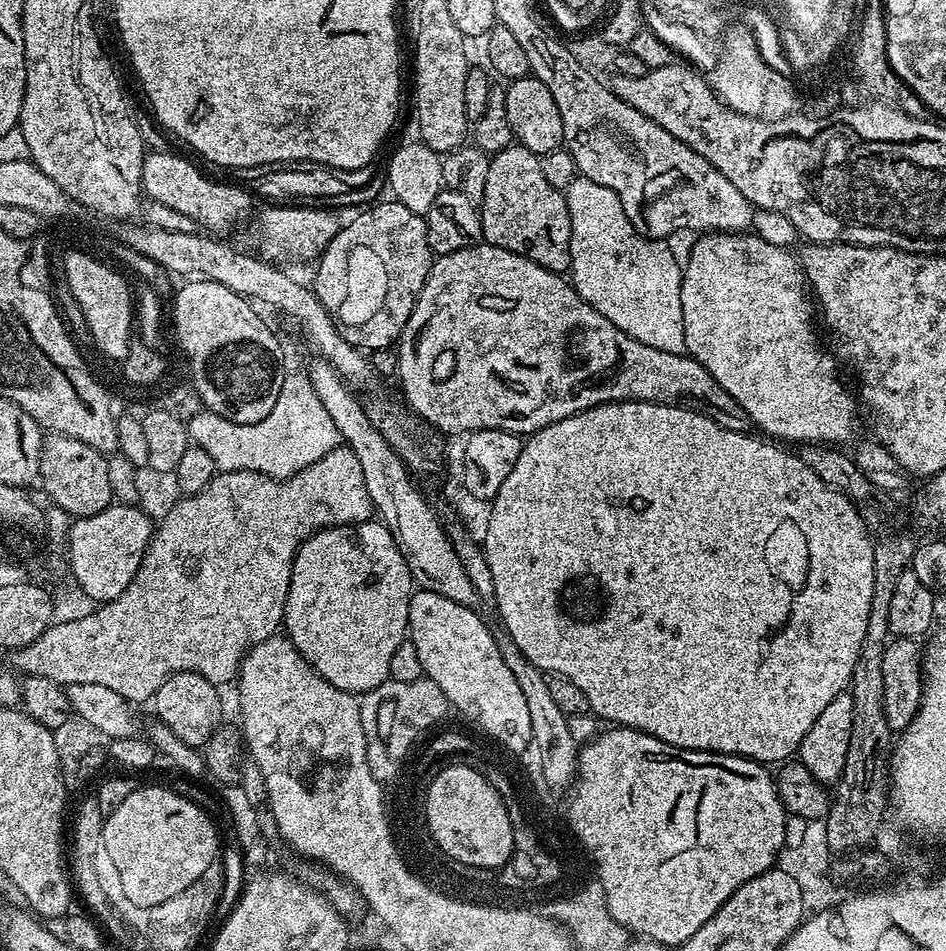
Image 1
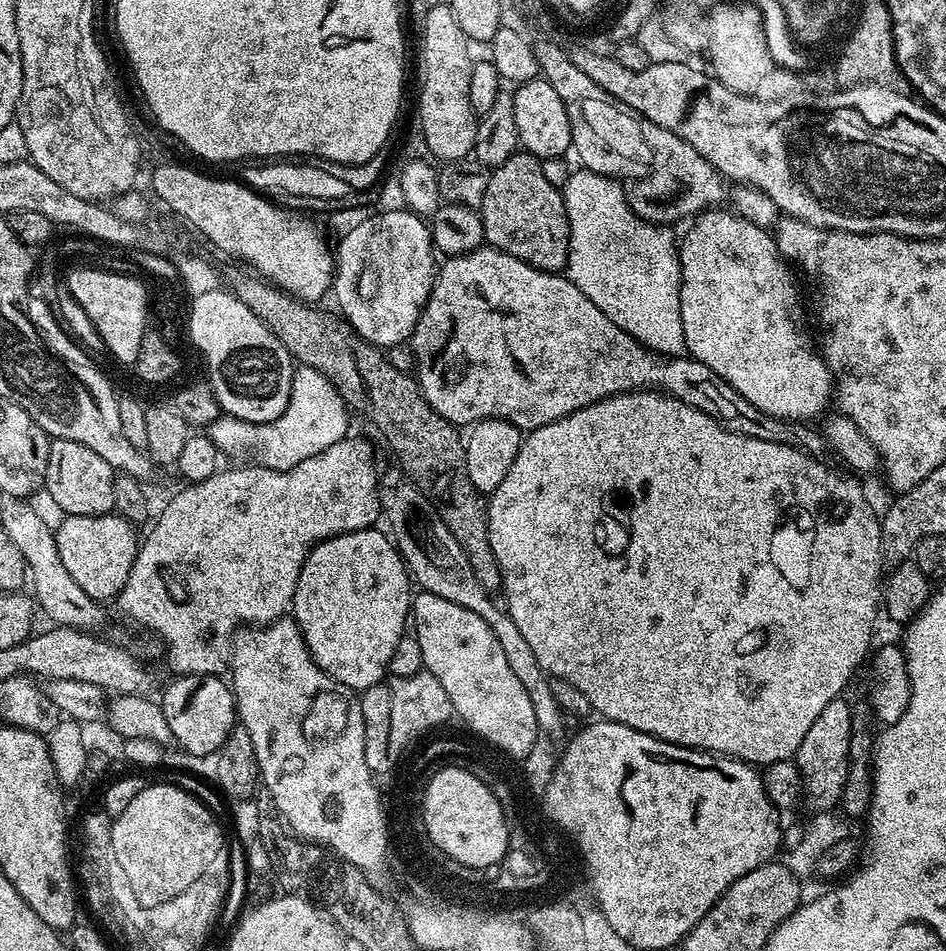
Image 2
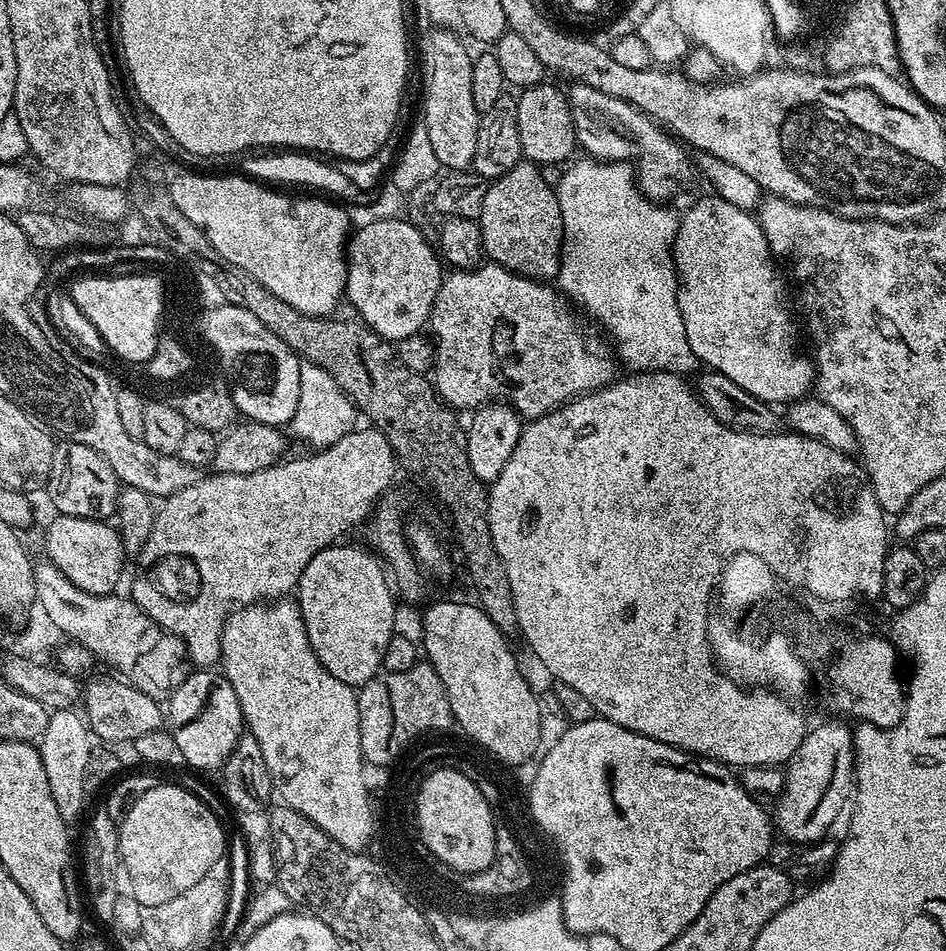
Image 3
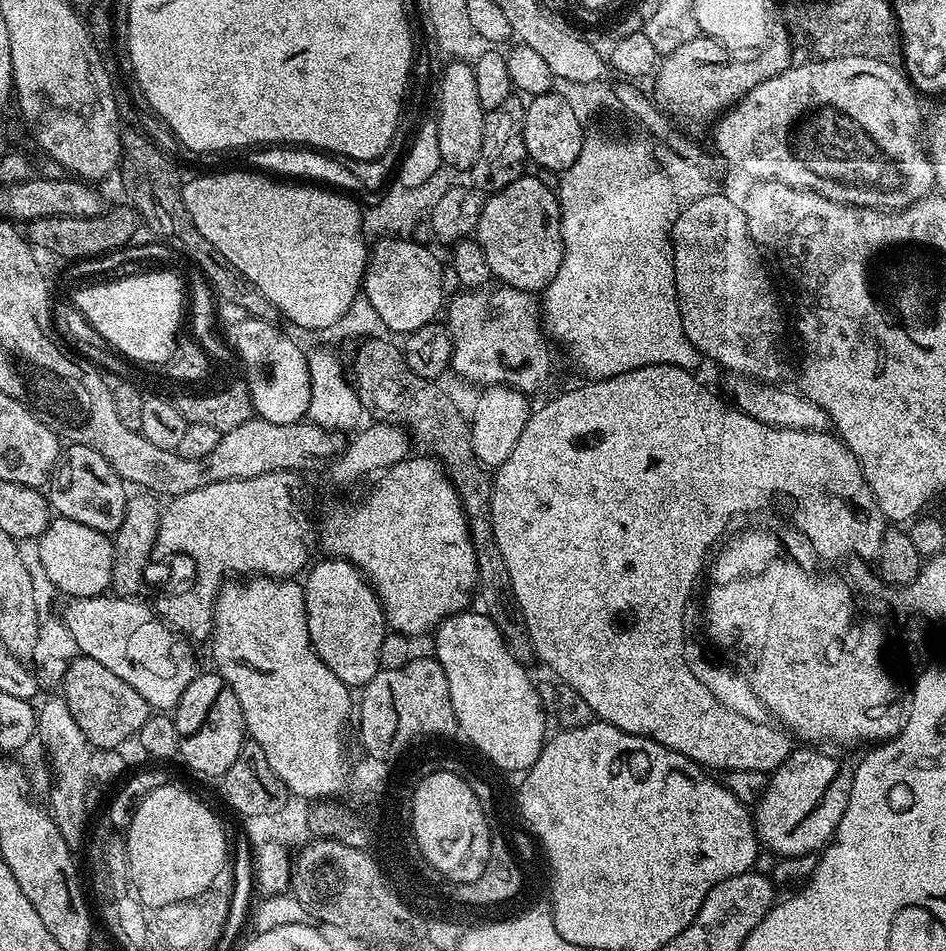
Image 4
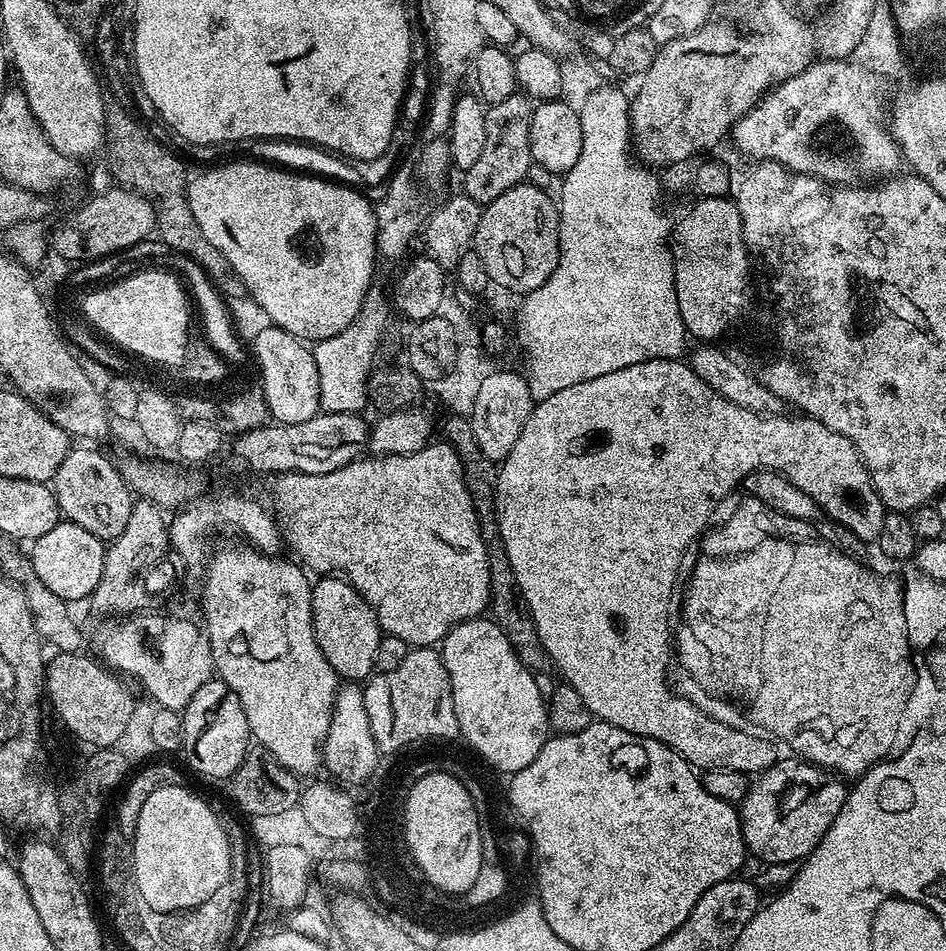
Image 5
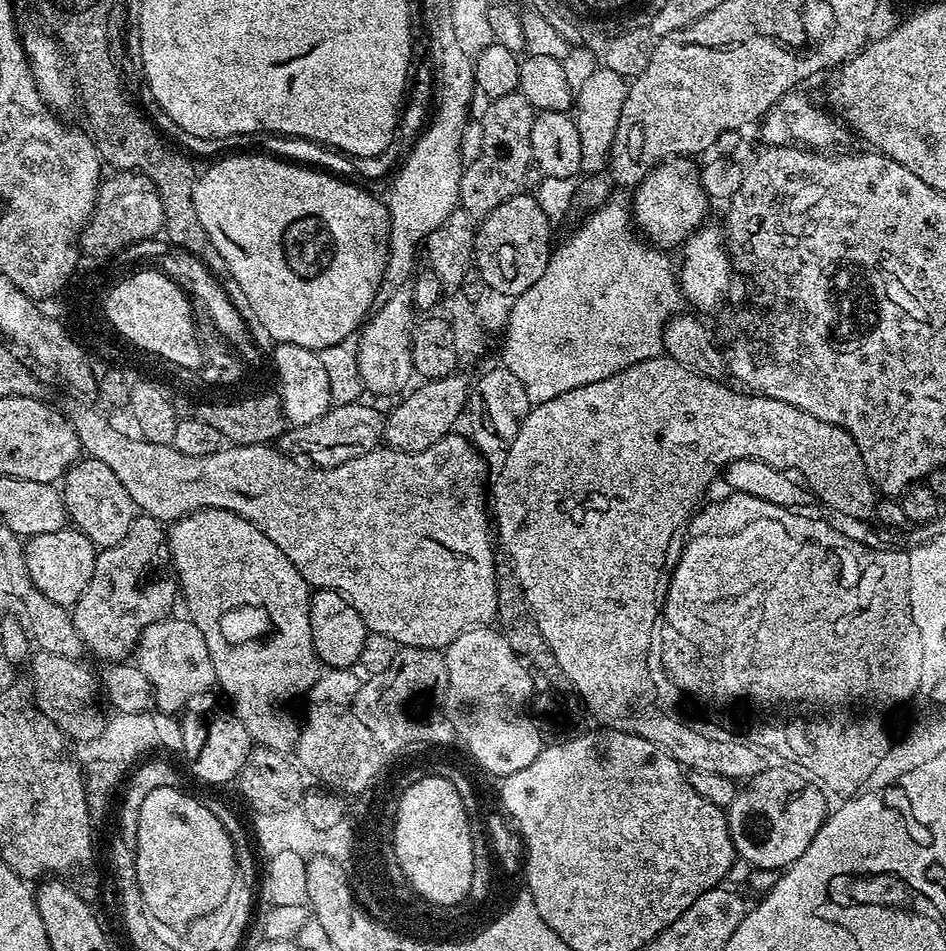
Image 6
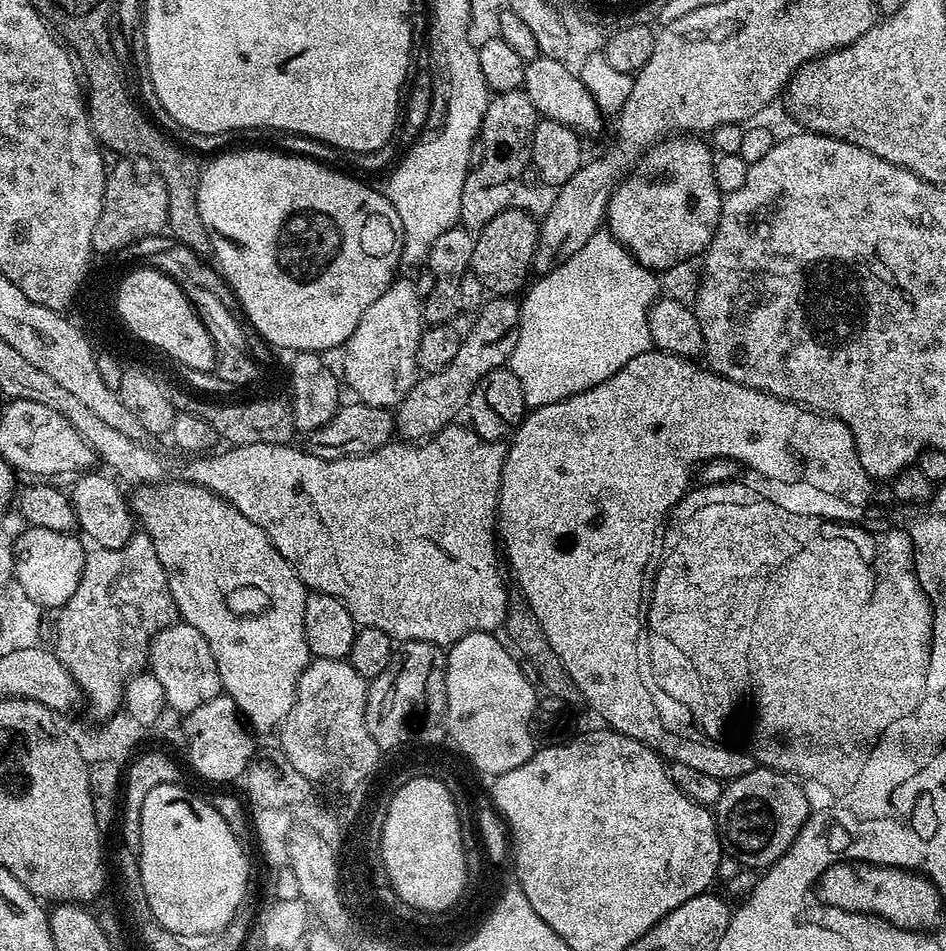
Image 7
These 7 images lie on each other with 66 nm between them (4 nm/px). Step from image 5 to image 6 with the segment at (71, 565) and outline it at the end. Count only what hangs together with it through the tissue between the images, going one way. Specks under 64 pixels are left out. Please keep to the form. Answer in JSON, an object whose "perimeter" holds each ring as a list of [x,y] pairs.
{"perimeter":[[[75,526],[62,530],[54,530],[54,534],[38,534],[27,537],[24,545],[26,570],[30,570],[30,578],[50,602],[58,602],[66,609],[71,609],[82,598],[82,590],[90,583],[94,574],[97,547],[86,538]]]}

